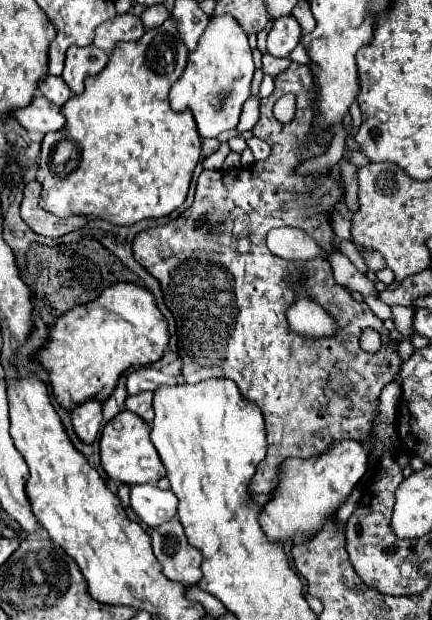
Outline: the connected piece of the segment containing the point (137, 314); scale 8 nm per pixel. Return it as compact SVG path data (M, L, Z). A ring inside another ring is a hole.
M116 283L96 301L64 313L48 333L48 343L34 359L48 371L54 397L72 411L72 427L82 443L94 443L102 423L102 403L118 385L126 369L154 363L168 347L168 325L154 305L148 289L132 283ZM98 399L98 401L96 401ZM86 401L86 403L84 403Z

